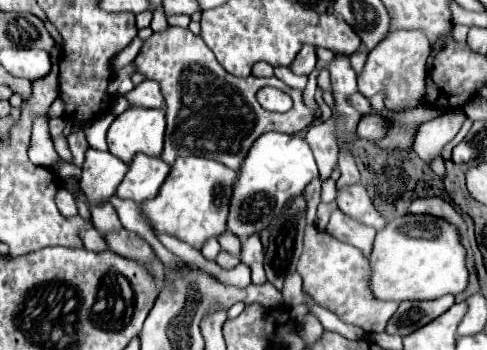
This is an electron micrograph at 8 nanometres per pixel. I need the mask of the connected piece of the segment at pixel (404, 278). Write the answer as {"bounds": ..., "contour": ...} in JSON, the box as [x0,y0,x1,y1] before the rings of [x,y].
{"bounds":[370,216,468,300],"contour":[[[400,216],[396,220],[390,220],[384,230],[376,232],[372,254],[370,254],[370,290],[374,298],[380,300],[436,300],[444,294],[458,294],[468,284],[468,268],[466,268],[466,250],[460,244],[458,230],[434,216]]]}

